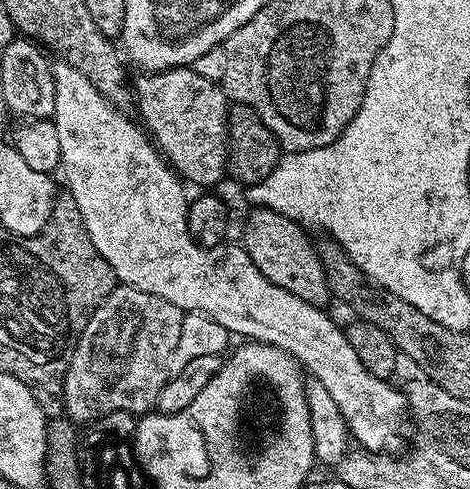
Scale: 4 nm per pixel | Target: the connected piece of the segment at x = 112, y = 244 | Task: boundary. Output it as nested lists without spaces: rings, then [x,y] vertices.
[[[62,61],[56,62],[52,66],[53,81],[57,89],[57,101],[55,102],[55,113],[53,122],[57,129],[57,141],[61,141],[61,172],[67,178],[66,190],[73,197],[73,201],[77,201],[77,209],[81,209],[81,217],[85,221],[85,229],[89,229],[89,237],[93,241],[93,245],[97,245],[97,253],[101,253],[101,257],[105,257],[105,261],[109,261],[109,265],[113,269],[116,280],[120,284],[128,287],[136,287],[145,293],[153,293],[157,297],[161,297],[165,301],[169,301],[173,305],[177,305],[184,313],[189,311],[200,311],[205,317],[213,317],[213,321],[217,321],[217,325],[225,325],[225,329],[232,336],[243,335],[244,340],[254,341],[256,343],[268,343],[279,349],[285,349],[287,353],[294,356],[299,362],[300,368],[310,378],[321,381],[321,385],[325,385],[325,389],[329,389],[329,397],[333,401],[337,401],[337,409],[342,413],[343,420],[347,424],[347,430],[350,438],[355,439],[362,450],[378,453],[395,453],[398,447],[405,443],[405,435],[403,439],[403,426],[406,428],[409,423],[409,412],[407,409],[407,396],[402,390],[399,391],[385,379],[373,377],[373,373],[369,373],[369,369],[365,369],[365,365],[361,365],[357,353],[353,349],[353,345],[349,345],[347,340],[347,332],[342,326],[338,327],[323,307],[314,307],[309,305],[307,301],[301,301],[301,297],[293,297],[293,293],[289,293],[285,289],[281,289],[281,285],[273,285],[273,281],[269,281],[269,277],[265,277],[265,273],[261,273],[261,269],[257,269],[257,265],[253,265],[253,261],[249,257],[249,253],[238,242],[230,243],[224,241],[218,243],[216,247],[202,247],[200,243],[195,242],[195,238],[189,233],[187,228],[187,204],[189,195],[183,192],[184,184],[178,175],[171,170],[166,159],[157,150],[154,142],[149,138],[146,130],[134,118],[126,119],[124,112],[115,104],[110,103],[104,95],[97,93],[97,89],[93,89],[93,85],[81,73],[77,73],[77,69],[73,69],[73,65]]]

